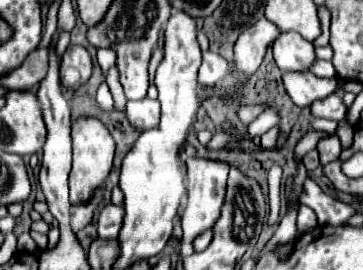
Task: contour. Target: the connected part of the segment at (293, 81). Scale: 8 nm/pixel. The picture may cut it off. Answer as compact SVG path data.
M311 71L283 73L283 85L297 107L309 107L313 101L329 97L337 89L337 79L319 79Z

